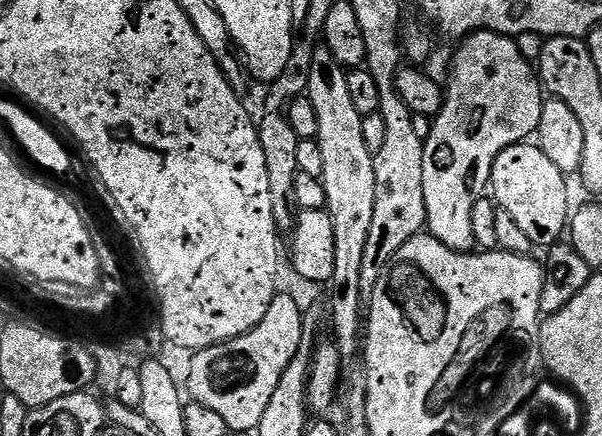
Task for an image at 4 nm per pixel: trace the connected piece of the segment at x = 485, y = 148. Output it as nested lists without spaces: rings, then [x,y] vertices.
[[[477,30],[464,38],[464,41],[460,45],[462,46],[451,63],[449,79],[447,83],[445,82],[441,110],[432,120],[431,125],[433,125],[433,127],[430,133],[426,134],[424,140],[423,191],[424,199],[427,204],[426,228],[428,234],[439,239],[444,246],[450,247],[450,249],[455,250],[457,253],[465,253],[470,252],[476,246],[471,224],[471,212],[474,210],[475,203],[484,198],[492,182],[495,159],[497,159],[507,147],[522,144],[536,134],[539,120],[542,119],[542,107],[545,102],[545,93],[532,64],[523,59],[522,53],[517,47],[516,40],[509,37],[508,34],[495,33],[489,30]]]

